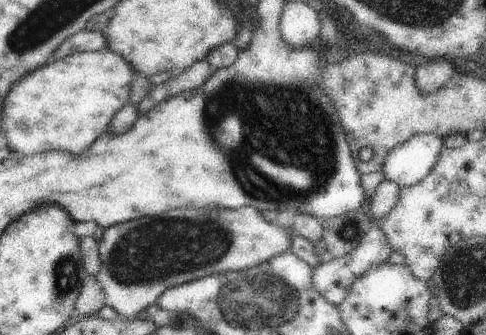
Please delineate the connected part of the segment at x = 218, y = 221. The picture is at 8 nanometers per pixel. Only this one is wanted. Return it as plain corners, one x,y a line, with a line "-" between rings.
240,207
235,211
228,209
198,209
198,210
174,210
174,218
172,218
172,212
164,212
160,218
144,217
134,219
124,224
117,224
106,229
102,234
102,238
99,243
99,255
102,261
100,270
96,276
97,281
103,286
106,295
106,305
112,306
114,310
124,318
134,318
140,316
151,305
154,305
156,299
159,299
162,294
171,288
200,280
201,278
218,274
221,272
241,271
251,269
266,262
269,258
279,255
284,251
289,250
290,235
293,233
292,227
290,229
282,229
275,223
268,223
262,218
261,212
253,209
252,207

